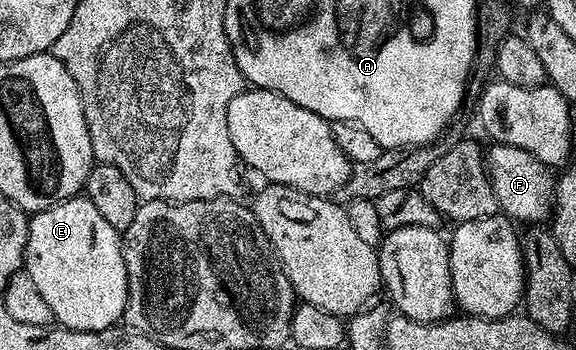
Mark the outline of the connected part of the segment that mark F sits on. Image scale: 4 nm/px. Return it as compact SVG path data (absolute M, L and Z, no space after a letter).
M498 142L492 143L489 148L489 171L491 174L491 185L493 194L497 194L499 203L499 212L510 218L512 221L520 222L525 226L539 226L544 223L543 220L552 215L555 207L555 182L556 177L548 165L542 164L537 157L529 154L529 150L521 150L517 146L509 146Z

